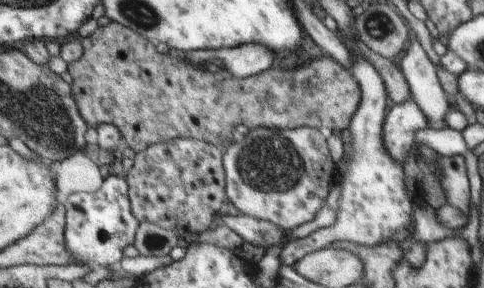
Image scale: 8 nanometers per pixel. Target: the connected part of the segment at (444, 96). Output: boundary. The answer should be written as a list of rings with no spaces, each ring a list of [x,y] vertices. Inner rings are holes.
[[[411,41],[411,46],[407,49],[407,53],[405,53],[403,59],[401,59],[401,73],[410,87],[412,100],[417,103],[421,111],[427,115],[427,119],[429,119],[428,127],[434,130],[449,128],[446,124],[446,117],[451,111],[449,107],[452,101],[451,95],[441,87],[435,66],[431,60],[429,60],[427,53],[423,50],[419,41]]]

